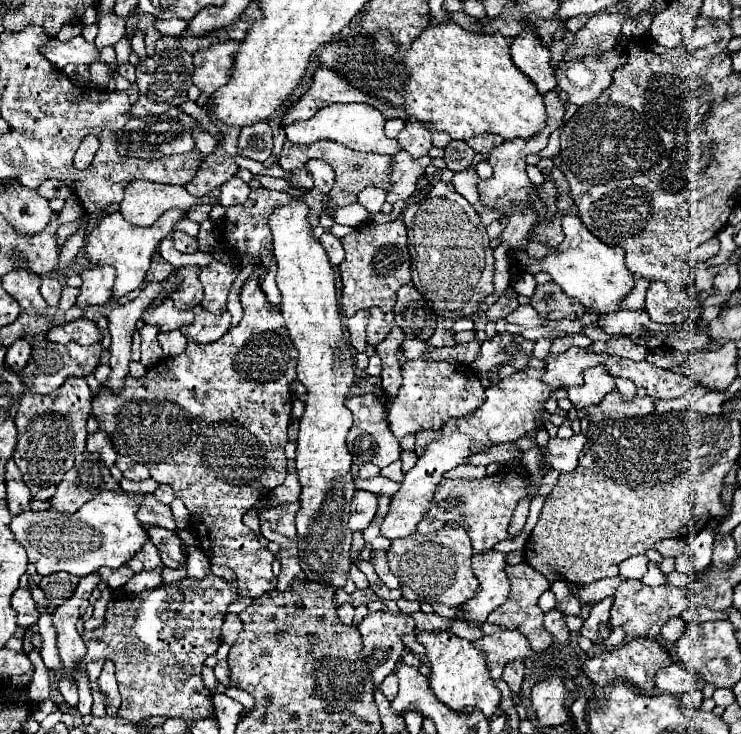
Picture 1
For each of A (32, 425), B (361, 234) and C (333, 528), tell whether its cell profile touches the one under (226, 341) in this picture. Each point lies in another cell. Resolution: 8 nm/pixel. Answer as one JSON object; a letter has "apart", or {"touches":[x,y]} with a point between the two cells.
{"A":{"touches":[90,406]},"B":"apart","C":{"touches":[291,341]}}

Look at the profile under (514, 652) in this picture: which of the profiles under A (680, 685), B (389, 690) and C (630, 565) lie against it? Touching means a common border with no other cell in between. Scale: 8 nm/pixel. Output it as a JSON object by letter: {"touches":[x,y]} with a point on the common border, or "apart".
{"A":"apart","B":"apart","C":"apart"}

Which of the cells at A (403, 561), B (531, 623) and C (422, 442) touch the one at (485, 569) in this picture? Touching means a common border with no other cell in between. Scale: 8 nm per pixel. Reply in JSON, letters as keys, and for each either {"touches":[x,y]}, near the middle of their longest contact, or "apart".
{"A":{"touches":[477,581]},"B":{"touches":[508,591]},"C":"apart"}

